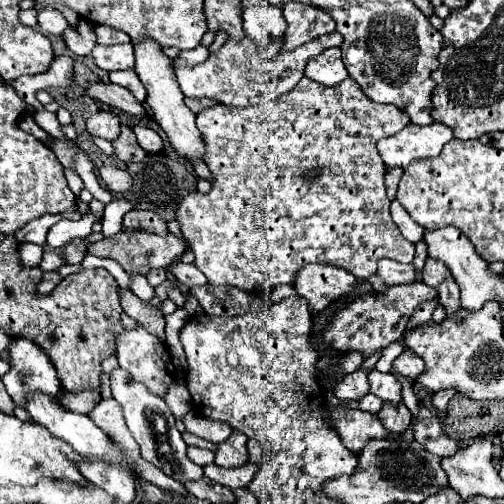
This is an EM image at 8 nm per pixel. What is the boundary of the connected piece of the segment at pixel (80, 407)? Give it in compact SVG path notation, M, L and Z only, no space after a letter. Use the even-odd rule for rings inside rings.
M84 389L84 391L60 391L58 399L74 413L90 413L102 399L102 395L96 389Z

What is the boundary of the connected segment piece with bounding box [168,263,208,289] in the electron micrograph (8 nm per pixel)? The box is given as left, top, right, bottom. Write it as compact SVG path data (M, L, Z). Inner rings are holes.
M176 263L170 265L168 271L184 285L184 287L196 287L196 285L206 285L208 279L204 279L204 275L196 269L196 265L186 265L186 263Z

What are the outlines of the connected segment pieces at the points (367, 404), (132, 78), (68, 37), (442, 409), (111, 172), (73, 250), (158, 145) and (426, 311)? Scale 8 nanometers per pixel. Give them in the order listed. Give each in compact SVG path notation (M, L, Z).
M368 393L368 395L364 395L364 397L360 399L360 409L364 409L364 411L376 415L376 411L380 411L380 403L382 403L382 401L376 399L376 395Z
M112 71L110 73L110 81L116 83L116 85L126 87L134 95L134 99L138 103L144 103L146 101L146 89L144 89L142 81L138 79L138 75L134 71Z
M80 19L78 27L68 27L68 33L62 35L66 41L66 47L76 53L76 55L90 55L92 49L96 47L96 33L94 27L88 25L84 19Z
M444 389L444 391L438 391L436 395L434 395L434 407L438 409L438 413L440 413L440 419L442 421L446 421L446 405L448 405L448 401L450 401L450 397L454 395L456 391L452 391L452 389Z
M102 165L100 167L100 177L112 193L126 193L134 185L132 175L126 169L120 169L116 165Z
M74 239L72 243L64 245L64 251L66 251L68 263L82 263L82 259L84 259L84 255L86 255L84 239Z
M136 125L136 127L134 127L134 133L136 133L136 139L138 139L138 143L140 143L140 147L142 147L144 151L148 151L148 153L158 153L158 151L162 151L162 139L160 139L160 135L158 135L156 131L152 131L152 129L148 129L148 127Z
M436 297L430 299L430 301L426 301L424 305L420 305L420 307L412 313L412 319L408 321L408 327L406 327L406 329L414 329L414 327L418 327L418 325L422 325L422 323L428 323L428 321L432 319L432 313L434 313L436 305L438 305L438 299L436 299Z

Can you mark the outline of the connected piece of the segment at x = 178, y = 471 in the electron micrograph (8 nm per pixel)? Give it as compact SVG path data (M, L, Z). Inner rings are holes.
M116 367L110 373L110 385L112 385L112 397L122 405L126 425L132 431L136 443L140 445L142 457L148 463L160 467L166 475L172 475L174 479L180 479L182 483L188 481L188 479L204 477L202 467L192 463L186 457L186 447L188 445L184 443L184 439L182 439L182 435L180 435L180 431L174 423L174 415L168 411L168 405L160 395L152 393L144 383L134 381L132 375L128 371L124 371L122 367Z

